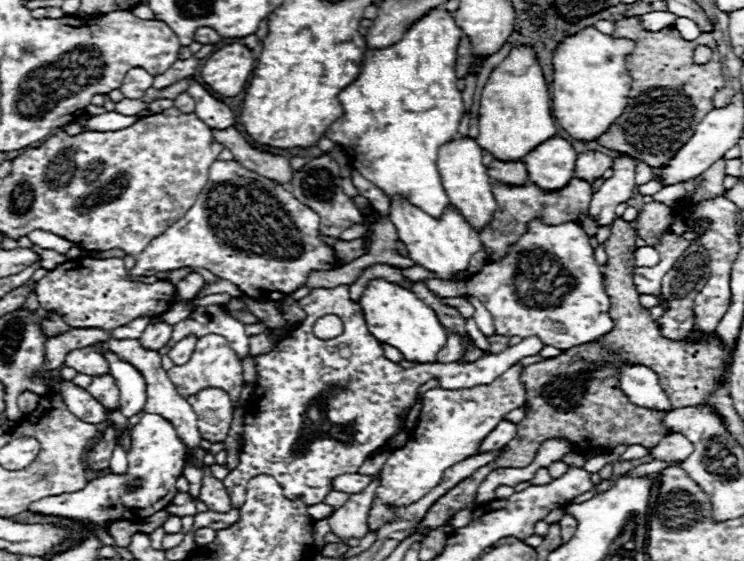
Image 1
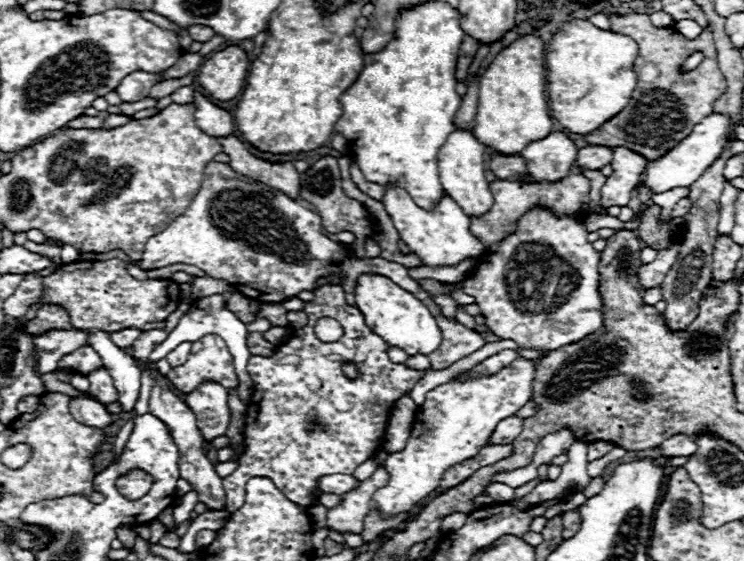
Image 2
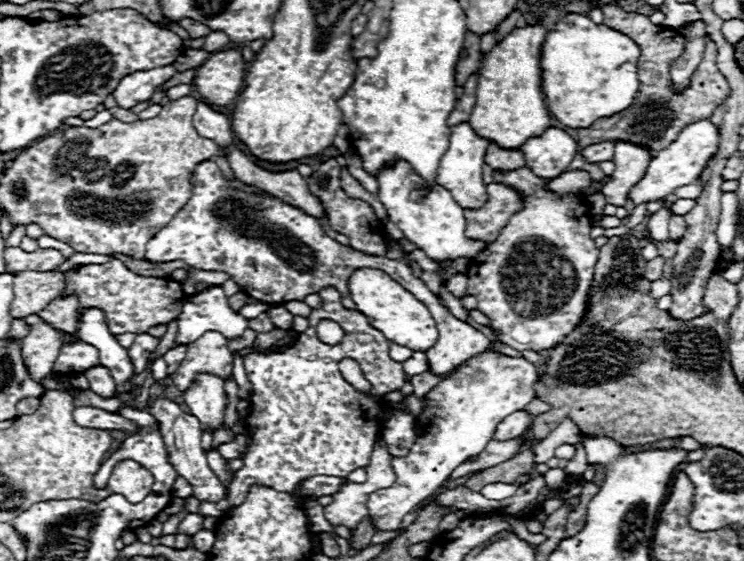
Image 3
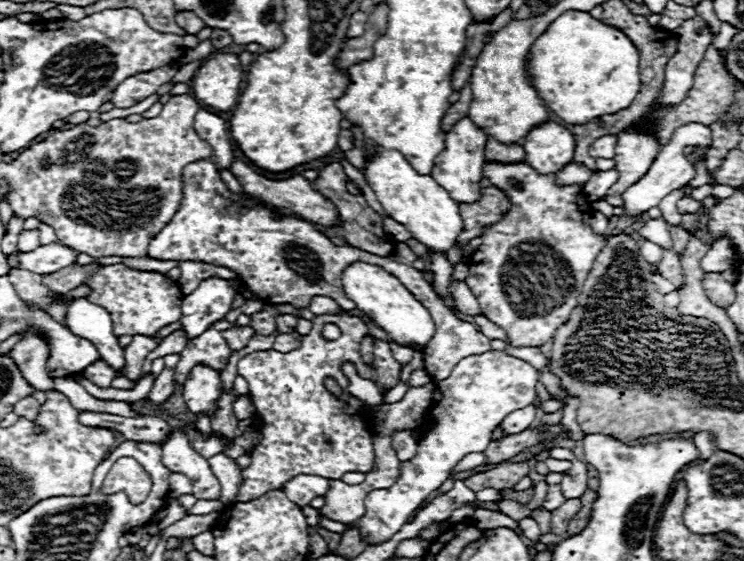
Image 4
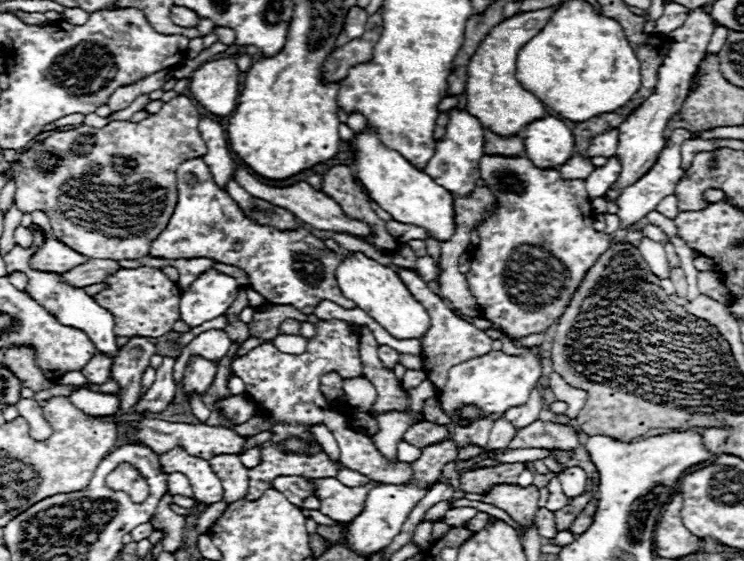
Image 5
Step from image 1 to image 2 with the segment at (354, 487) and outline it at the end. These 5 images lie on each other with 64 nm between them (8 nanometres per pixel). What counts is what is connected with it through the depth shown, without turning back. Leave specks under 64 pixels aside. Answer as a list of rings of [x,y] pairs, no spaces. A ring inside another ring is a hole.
[[[332,474],[332,476],[320,478],[320,488],[322,488],[322,492],[332,492],[332,494],[350,492],[352,488],[356,488],[356,484],[360,484],[360,480],[356,480],[356,478],[350,476],[350,474]]]

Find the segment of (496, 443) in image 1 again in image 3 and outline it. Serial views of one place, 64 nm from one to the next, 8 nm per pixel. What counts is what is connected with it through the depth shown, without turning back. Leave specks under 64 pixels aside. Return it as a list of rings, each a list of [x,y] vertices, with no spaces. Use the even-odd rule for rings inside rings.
[[[514,412],[512,416],[504,418],[498,424],[494,440],[512,440],[512,438],[518,438],[528,428],[530,420],[532,420],[532,416],[528,416],[526,412]]]

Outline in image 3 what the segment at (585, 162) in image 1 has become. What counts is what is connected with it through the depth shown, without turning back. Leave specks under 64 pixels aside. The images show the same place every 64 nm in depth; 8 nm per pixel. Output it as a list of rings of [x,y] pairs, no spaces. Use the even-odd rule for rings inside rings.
[[[600,142],[600,144],[592,144],[588,148],[582,150],[584,160],[588,160],[590,164],[600,164],[606,160],[612,160],[614,156],[614,142]]]

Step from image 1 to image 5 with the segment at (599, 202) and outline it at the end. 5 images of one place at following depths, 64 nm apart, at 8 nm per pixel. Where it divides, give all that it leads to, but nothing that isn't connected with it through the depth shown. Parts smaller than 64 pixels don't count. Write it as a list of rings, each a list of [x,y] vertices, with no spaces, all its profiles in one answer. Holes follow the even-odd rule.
[[[696,8],[696,10],[690,12],[686,22],[670,34],[672,48],[666,54],[666,58],[664,58],[664,62],[658,70],[660,76],[658,76],[654,96],[650,96],[642,106],[638,106],[626,118],[626,122],[618,128],[618,152],[616,152],[616,156],[622,164],[622,172],[620,172],[620,178],[608,190],[610,200],[616,202],[620,192],[628,184],[634,184],[636,180],[640,180],[640,176],[644,176],[654,166],[654,162],[658,160],[658,154],[662,152],[662,148],[666,144],[666,140],[664,140],[666,122],[670,120],[670,116],[674,116],[680,110],[682,102],[686,100],[686,96],[690,92],[690,80],[692,80],[700,60],[706,54],[706,48],[708,48],[708,42],[710,42],[710,36],[712,36],[714,28],[716,28],[714,20],[702,8]]]

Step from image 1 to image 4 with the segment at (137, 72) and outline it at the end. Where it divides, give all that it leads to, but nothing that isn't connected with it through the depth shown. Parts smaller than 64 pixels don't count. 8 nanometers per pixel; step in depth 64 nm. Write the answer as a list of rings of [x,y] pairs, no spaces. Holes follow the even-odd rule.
[[[174,64],[164,66],[164,68],[156,68],[152,72],[142,72],[136,76],[130,76],[128,80],[120,82],[118,88],[112,94],[112,102],[116,108],[130,108],[136,102],[156,94],[156,90],[170,82],[172,76],[178,72],[178,68]]]

